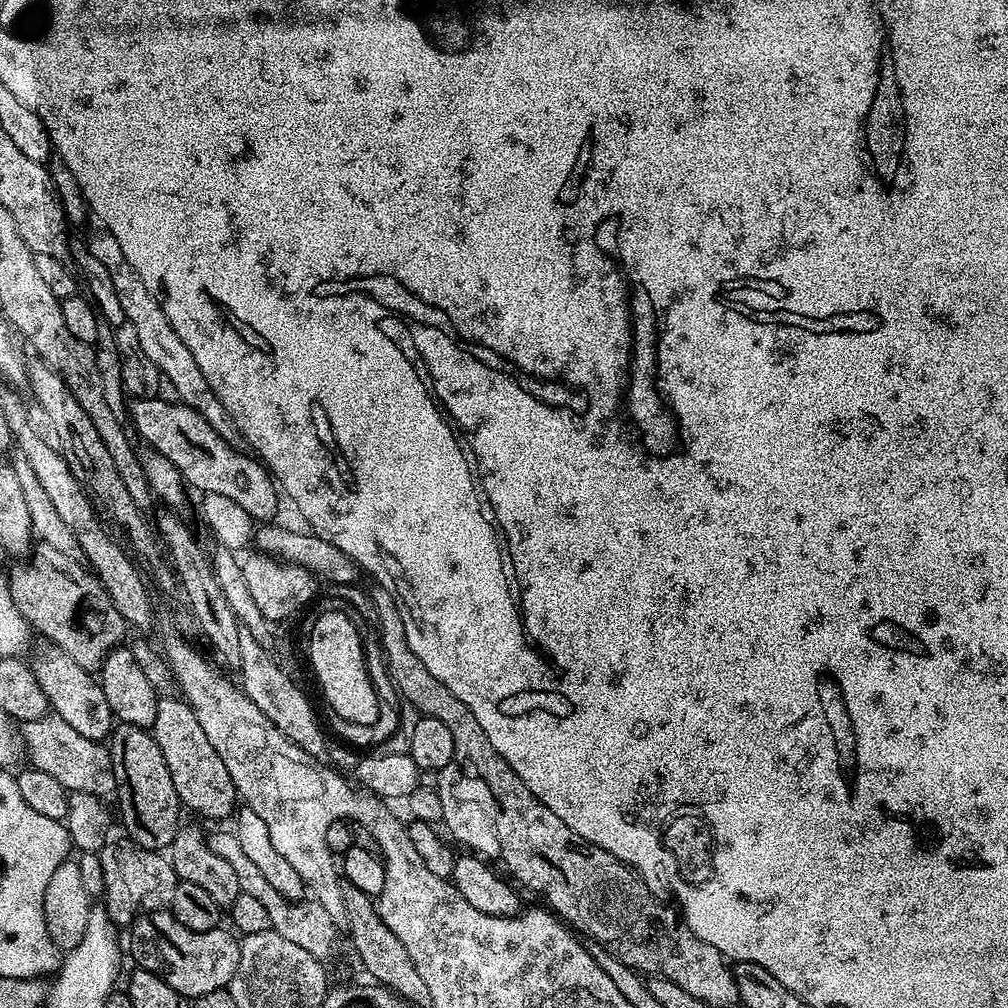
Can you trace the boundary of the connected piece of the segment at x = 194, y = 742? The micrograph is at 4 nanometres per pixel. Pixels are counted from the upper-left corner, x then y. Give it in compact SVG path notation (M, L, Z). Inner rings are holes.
M160 698L156 702L156 717L152 723L152 737L158 742L158 750L162 750L164 768L174 778L174 790L178 790L178 798L185 809L197 812L208 820L224 820L233 815L238 808L236 787L230 778L230 770L226 770L226 762L218 758L218 750L210 746L206 733L198 718L194 718L194 710L183 698Z

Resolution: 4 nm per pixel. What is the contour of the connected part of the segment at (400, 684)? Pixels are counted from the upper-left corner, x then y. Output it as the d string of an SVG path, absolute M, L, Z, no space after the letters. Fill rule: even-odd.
M380 608L374 613L374 620L384 620L384 625L378 629L380 648L384 651L384 664L388 667L388 676L392 679L393 686L400 691L399 699L416 707L421 716L438 718L438 722L447 726L454 738L455 763L473 764L472 752L480 752L485 762L479 763L477 767L482 774L496 778L503 774L510 782L515 781L514 770L510 770L507 762L498 754L498 750L490 746L490 738L486 738L486 730L478 726L478 718L474 718L474 714L470 714L466 705L454 698L454 694L450 694L450 690L446 690L446 686L442 686L442 682L438 682L438 678L434 678L434 674L430 674L426 666L422 666L418 654L410 650L410 642L406 642L406 626L402 626L400 611L397 608Z

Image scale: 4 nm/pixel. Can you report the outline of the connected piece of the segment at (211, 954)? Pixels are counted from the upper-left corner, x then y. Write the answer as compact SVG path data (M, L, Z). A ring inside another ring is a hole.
M157 910L145 911L137 915L130 925L132 937L126 940L126 948L132 951L132 956L136 959L135 967L145 972L153 972L158 978L166 981L171 988L178 990L178 994L185 998L195 998L205 996L211 992L219 992L227 989L232 983L234 974L238 970L238 958L240 957L240 940L231 931L224 932L223 927L214 930L186 930L178 918L172 916L171 911Z

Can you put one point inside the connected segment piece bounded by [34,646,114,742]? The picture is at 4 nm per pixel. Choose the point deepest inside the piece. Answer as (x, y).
(73, 693)

